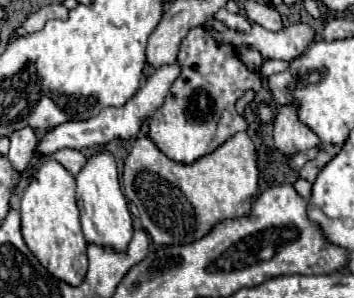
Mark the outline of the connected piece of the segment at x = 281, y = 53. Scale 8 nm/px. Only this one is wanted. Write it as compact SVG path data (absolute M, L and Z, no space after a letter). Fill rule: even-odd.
M211 18L203 24L203 28L219 44L227 44L233 48L247 46L261 52L263 58L273 58L273 60L295 60L315 40L315 30L309 24L293 24L279 32L271 32L259 24L251 24L249 32L239 32Z

